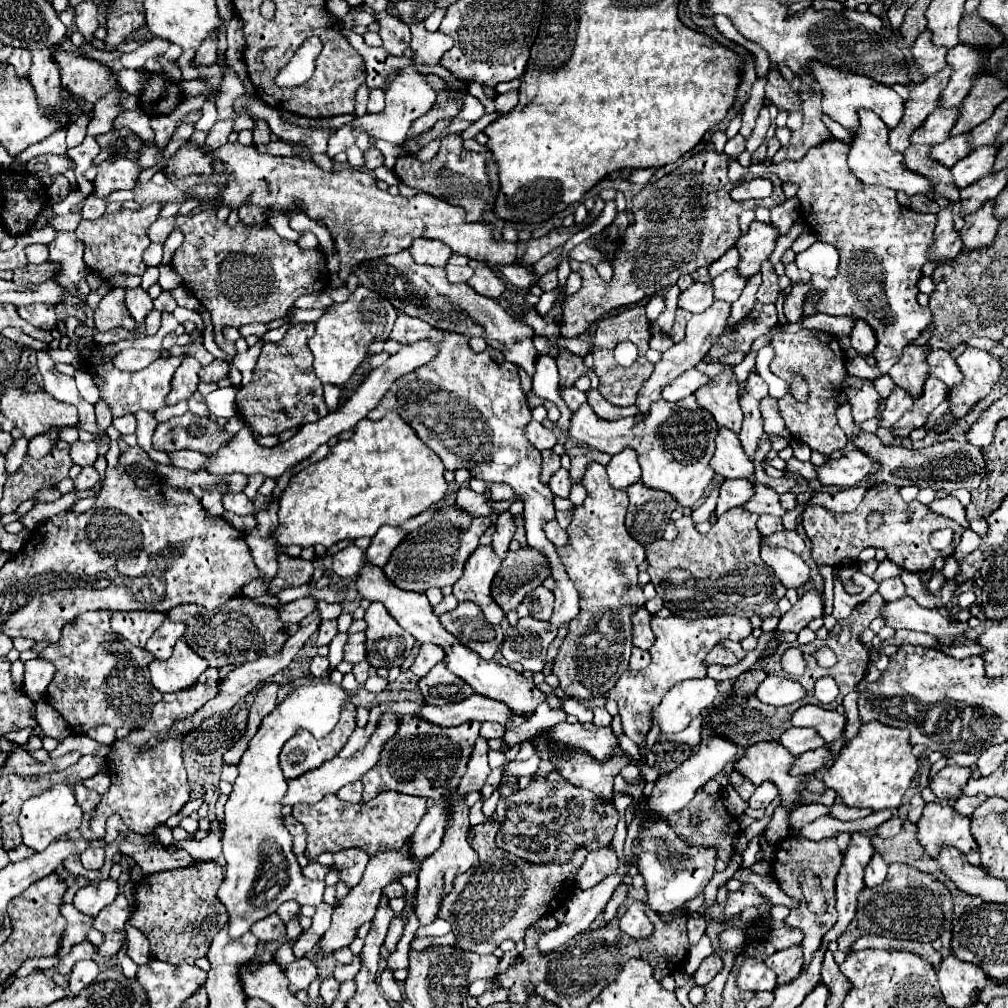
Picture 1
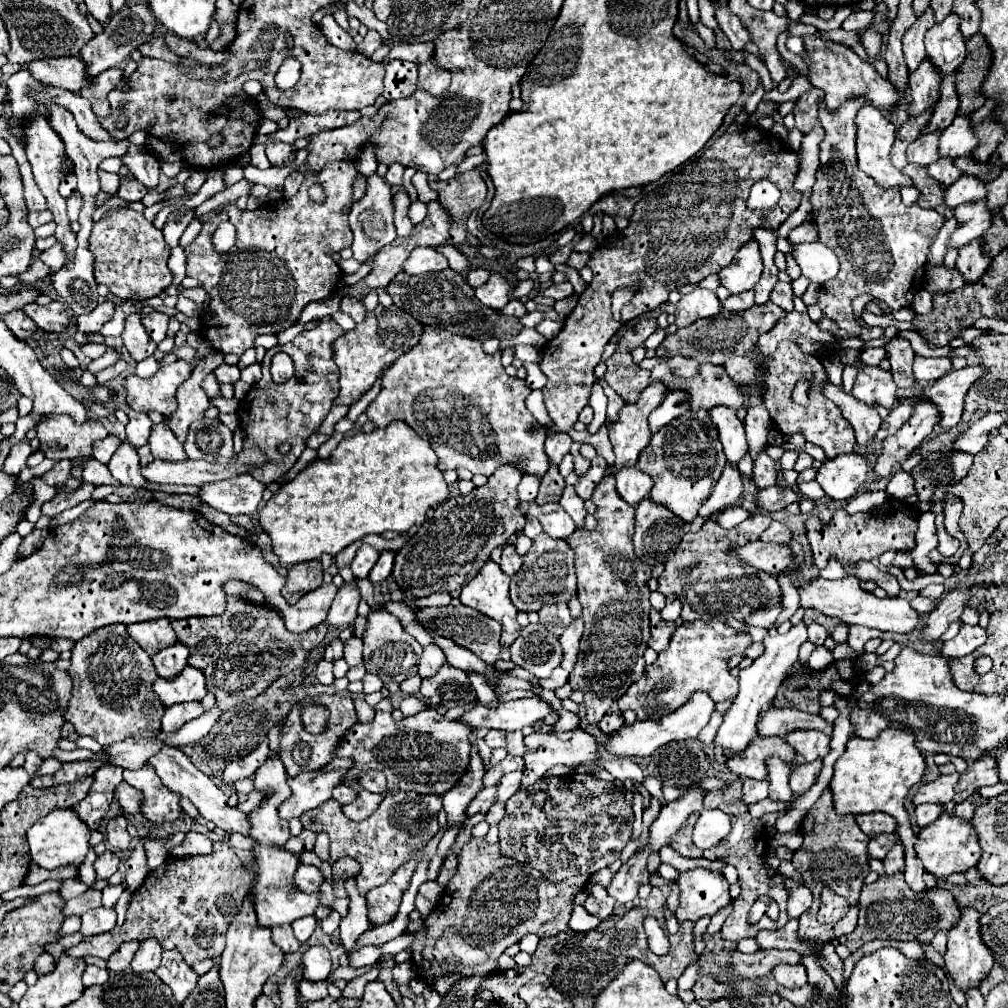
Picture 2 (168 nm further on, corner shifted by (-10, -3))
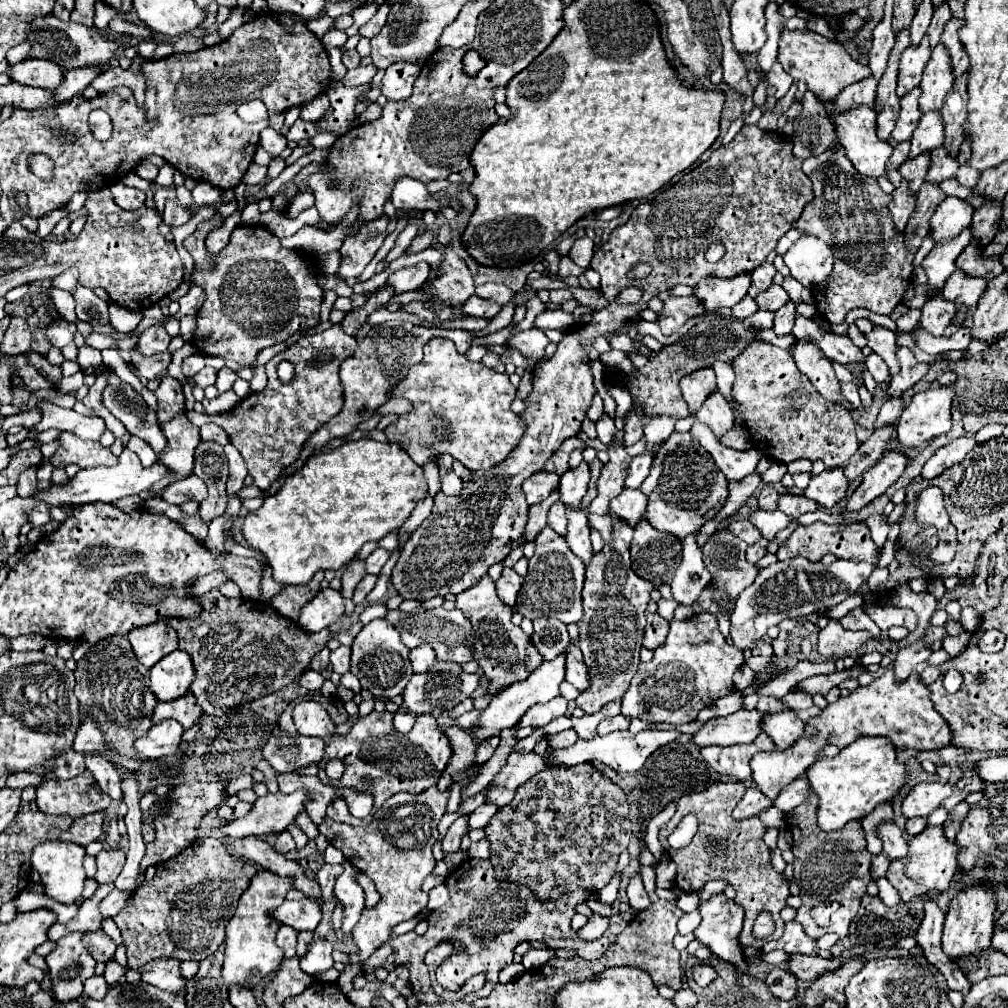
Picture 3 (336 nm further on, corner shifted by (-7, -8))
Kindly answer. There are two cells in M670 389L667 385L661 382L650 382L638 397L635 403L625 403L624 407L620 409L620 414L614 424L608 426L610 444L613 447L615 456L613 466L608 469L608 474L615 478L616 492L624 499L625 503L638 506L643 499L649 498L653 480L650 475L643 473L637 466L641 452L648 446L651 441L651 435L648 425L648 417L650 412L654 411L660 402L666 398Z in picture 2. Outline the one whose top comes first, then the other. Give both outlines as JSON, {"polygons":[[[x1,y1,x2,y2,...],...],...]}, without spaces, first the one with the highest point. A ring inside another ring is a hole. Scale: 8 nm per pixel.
{"polygons":[[[650,382,642,393,638,397,635,403,625,403,624,407,620,409,620,414,617,421,614,424,608,426,610,444,613,447,613,453,615,456,613,466,608,469,608,474,615,476,615,473,622,467,637,467,641,452,648,446,651,441,651,435,648,425,648,417,650,412,654,411,660,402,666,398,667,393,670,393,670,389,667,385,661,382]],[[622,467,615,473,616,492,625,503,638,506,643,499,649,498,653,480,637,467]]]}

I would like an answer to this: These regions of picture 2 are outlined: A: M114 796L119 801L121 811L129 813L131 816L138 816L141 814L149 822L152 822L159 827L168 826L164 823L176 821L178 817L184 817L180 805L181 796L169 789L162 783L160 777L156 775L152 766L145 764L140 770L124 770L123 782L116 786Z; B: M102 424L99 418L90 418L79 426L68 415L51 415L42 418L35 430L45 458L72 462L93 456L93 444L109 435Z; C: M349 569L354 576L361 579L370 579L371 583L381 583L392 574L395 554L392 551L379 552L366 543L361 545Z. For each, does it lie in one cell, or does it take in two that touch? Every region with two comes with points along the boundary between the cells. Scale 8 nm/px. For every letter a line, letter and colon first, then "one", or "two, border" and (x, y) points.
A: two, border (123, 782), (133, 786), (142, 795), (140, 803), (141, 813)
B: one
C: two, border (381, 552), (369, 571), (367, 578)

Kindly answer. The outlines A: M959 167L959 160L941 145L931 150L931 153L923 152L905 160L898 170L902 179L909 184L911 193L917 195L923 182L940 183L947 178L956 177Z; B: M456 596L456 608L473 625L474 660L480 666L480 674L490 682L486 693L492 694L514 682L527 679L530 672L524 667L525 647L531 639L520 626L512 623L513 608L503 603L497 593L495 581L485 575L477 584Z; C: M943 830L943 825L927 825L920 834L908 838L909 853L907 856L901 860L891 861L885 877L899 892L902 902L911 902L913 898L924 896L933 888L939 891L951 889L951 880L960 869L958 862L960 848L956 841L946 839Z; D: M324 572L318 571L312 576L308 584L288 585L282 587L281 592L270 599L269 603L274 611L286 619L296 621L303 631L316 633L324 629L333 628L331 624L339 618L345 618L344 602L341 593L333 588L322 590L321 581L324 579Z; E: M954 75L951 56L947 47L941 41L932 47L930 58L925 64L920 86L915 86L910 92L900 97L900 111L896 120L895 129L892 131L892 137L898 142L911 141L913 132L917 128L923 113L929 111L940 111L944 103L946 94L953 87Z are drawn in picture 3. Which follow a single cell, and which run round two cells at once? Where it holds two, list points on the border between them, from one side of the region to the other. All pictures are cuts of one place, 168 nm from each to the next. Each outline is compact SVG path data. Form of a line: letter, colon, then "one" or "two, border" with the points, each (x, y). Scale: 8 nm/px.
A: two, border (930, 153), (928, 170), (924, 176), (926, 180)
B: one
C: one
D: two, border (321, 590), (300, 609), (296, 621)
E: two, border (920, 86), (921, 92), (918, 103), (924, 112)

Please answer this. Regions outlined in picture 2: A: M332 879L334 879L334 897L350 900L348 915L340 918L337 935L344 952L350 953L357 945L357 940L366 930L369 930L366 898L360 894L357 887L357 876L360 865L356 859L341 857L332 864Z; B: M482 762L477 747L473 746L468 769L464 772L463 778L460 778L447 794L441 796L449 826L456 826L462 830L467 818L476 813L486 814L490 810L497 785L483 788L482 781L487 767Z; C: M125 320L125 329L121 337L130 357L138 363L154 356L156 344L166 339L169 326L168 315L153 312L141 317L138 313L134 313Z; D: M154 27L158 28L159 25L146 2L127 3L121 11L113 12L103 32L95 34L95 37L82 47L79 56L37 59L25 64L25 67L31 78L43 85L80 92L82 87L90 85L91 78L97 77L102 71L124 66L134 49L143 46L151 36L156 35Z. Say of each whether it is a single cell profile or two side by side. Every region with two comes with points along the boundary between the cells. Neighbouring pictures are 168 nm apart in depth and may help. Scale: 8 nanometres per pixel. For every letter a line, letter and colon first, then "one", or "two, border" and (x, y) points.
A: two, border (356, 876), (349, 876), (344, 881), (347, 896)
B: two, border (482, 787), (467, 805), (467, 817)
C: two, border (141, 317), (140, 322), (145, 333), (156, 343)
D: two, border (78, 57), (84, 63), (85, 73), (90, 78)

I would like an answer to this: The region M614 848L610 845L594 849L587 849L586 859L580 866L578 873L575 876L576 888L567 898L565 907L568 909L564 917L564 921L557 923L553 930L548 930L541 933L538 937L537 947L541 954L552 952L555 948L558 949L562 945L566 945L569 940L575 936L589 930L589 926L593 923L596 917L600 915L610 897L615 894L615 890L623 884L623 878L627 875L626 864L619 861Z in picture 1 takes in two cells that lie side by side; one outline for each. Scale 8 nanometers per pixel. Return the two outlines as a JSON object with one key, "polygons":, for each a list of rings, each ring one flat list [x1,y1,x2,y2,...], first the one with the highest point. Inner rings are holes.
{"polygons":[[[610,845,587,849,586,859,575,876,577,889,587,890,602,882,619,868,619,859]],[[621,860,619,861,619,868,616,869,615,873,611,874,607,878,604,878,602,882,596,884,594,887,587,888,587,890,574,889,571,892,569,898,567,898,565,907,568,909,564,917,564,921,557,923,553,930,548,930,541,933,538,937,537,947,541,954,547,954,552,952,555,948,558,949,562,945,566,945,569,940,572,940,575,936,589,930,589,926,593,923,596,917,600,915,610,897,615,894,615,890,623,884,623,878,627,875,626,864]]]}

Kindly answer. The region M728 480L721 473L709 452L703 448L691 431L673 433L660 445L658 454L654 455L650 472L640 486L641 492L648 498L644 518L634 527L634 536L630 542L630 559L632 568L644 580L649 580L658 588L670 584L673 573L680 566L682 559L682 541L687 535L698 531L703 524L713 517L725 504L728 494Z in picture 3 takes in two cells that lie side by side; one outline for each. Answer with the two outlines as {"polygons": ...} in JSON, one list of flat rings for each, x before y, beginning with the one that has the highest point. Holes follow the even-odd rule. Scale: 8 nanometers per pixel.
{"polygons":[[[674,430,660,445,650,472,640,486,641,492,648,498,644,517,656,530,673,534,683,541,720,511,727,498,727,486,728,480,697,437,691,431]],[[644,517,634,527,634,536,630,542,630,559,633,571,644,580,652,582,655,588,670,584,673,573,681,563,682,541,673,534,656,530]]]}

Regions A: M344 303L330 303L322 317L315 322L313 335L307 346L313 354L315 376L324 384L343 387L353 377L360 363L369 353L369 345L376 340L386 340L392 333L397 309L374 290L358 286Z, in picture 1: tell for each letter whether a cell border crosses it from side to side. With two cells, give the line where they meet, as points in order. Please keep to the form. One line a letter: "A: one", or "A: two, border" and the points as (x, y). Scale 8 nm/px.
A: one

